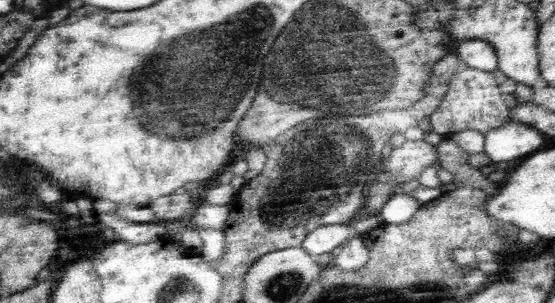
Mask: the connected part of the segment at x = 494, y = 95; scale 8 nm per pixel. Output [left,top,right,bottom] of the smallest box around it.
[428,67,509,136]

